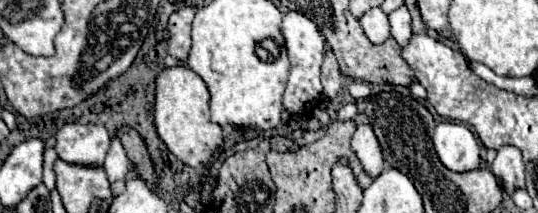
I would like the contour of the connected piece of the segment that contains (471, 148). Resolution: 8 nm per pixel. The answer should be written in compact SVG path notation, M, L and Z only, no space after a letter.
M439 122L433 132L433 146L439 160L453 172L469 172L481 164L479 142L467 124Z

